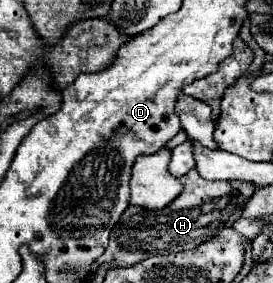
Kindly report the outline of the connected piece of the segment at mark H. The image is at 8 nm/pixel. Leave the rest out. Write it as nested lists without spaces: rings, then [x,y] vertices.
[[[192,169],[188,175],[184,175],[180,179],[180,183],[184,185],[182,193],[164,209],[148,211],[148,209],[130,205],[122,213],[120,221],[116,223],[116,229],[112,229],[110,243],[108,243],[104,255],[96,263],[98,265],[112,263],[116,267],[132,267],[152,255],[194,249],[200,243],[204,243],[206,239],[212,239],[220,229],[226,229],[236,219],[240,219],[244,203],[256,191],[254,185],[248,181],[206,181],[198,175],[196,169]]]

